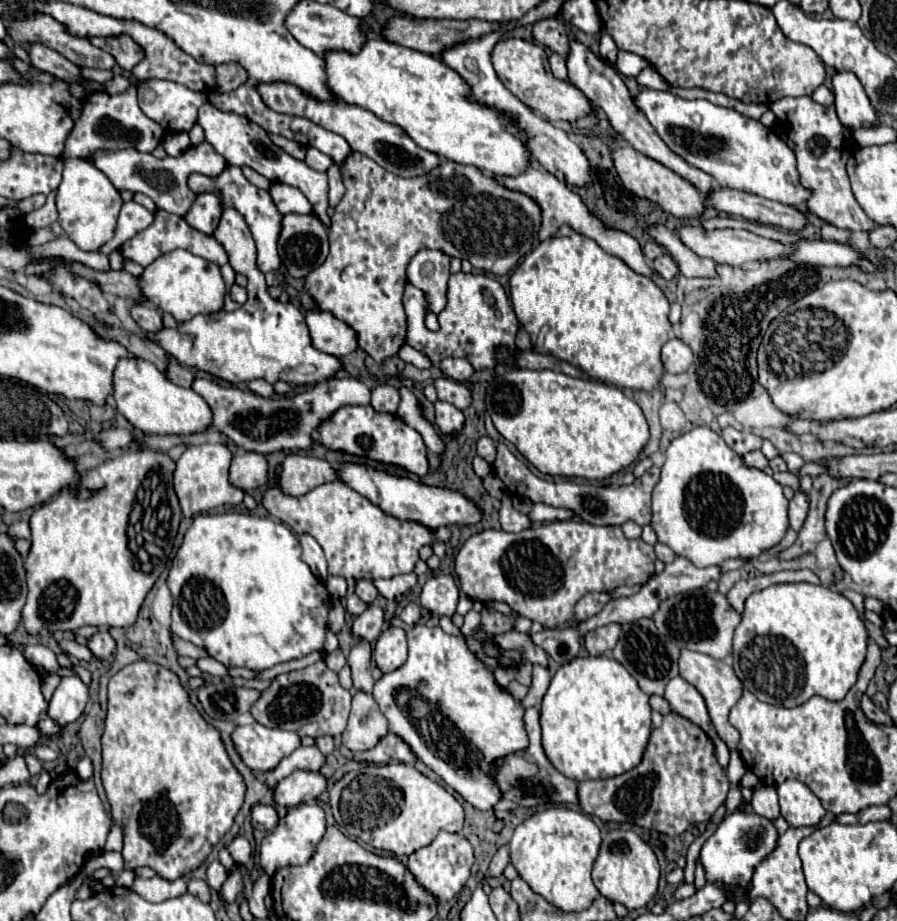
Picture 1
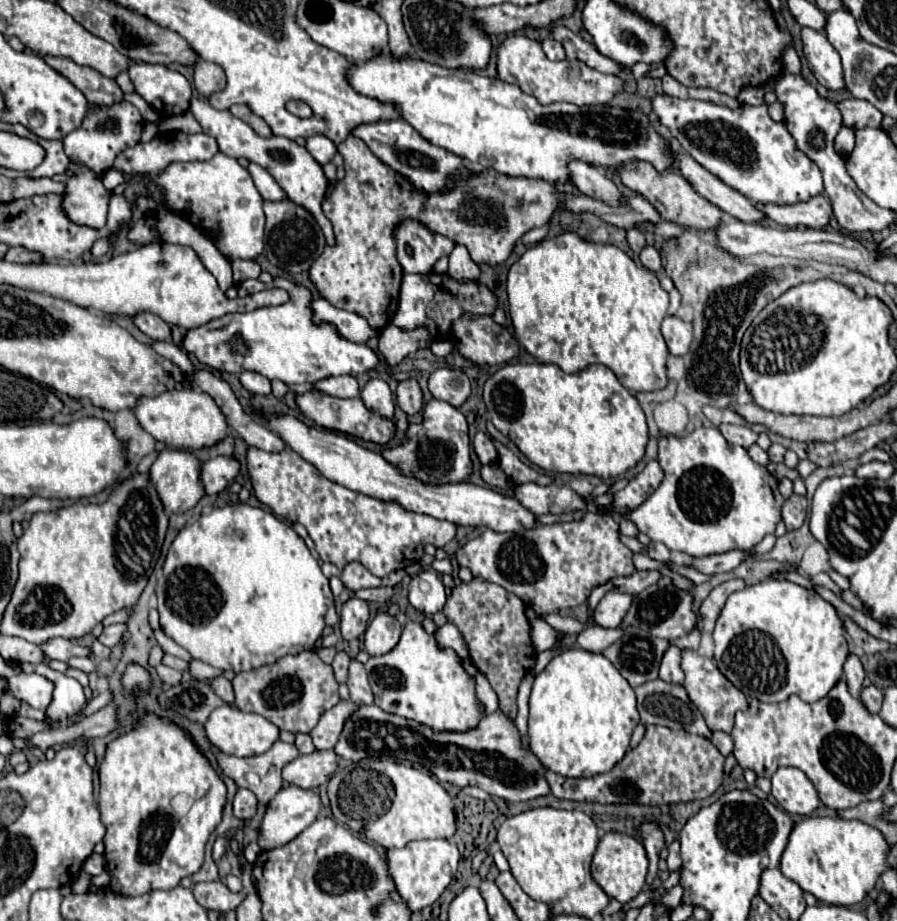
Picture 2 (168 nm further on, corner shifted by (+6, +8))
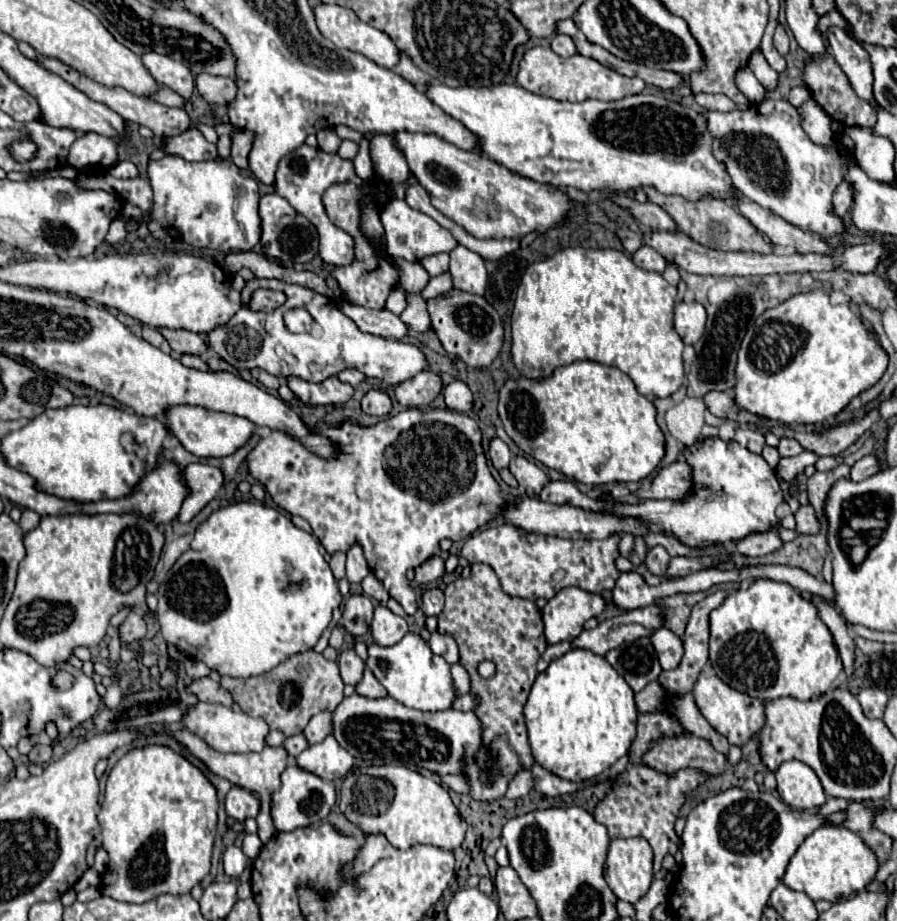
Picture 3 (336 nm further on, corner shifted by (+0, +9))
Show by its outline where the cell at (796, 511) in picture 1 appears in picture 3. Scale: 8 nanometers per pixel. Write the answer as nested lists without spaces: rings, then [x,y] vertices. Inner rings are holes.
[[[800,506],[800,510],[794,516],[796,516],[798,534],[816,534],[820,530],[820,522],[818,522],[812,506]]]

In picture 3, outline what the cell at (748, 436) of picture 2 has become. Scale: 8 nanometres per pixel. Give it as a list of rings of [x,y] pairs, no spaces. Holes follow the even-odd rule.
[[[738,430],[738,436],[736,440],[746,446],[750,452],[754,454],[760,454],[762,452],[762,446],[764,446],[764,436],[760,432],[754,432],[754,430]]]

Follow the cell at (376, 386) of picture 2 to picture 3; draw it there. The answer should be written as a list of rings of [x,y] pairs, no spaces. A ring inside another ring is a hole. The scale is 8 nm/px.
[[[370,390],[364,398],[362,398],[362,410],[370,416],[378,416],[378,418],[384,418],[390,414],[392,410],[392,402],[388,398],[386,392],[382,390]]]

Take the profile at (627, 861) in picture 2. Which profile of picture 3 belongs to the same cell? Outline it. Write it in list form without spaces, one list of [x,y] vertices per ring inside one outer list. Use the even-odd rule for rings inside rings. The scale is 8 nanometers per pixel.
[[[616,838],[610,842],[604,878],[618,900],[638,902],[652,882],[652,848],[644,838]]]

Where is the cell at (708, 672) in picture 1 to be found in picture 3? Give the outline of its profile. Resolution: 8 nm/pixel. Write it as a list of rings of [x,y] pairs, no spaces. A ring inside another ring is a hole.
[[[700,674],[692,696],[696,696],[696,706],[700,708],[708,724],[734,746],[744,746],[764,726],[764,702],[730,688],[718,676]]]

